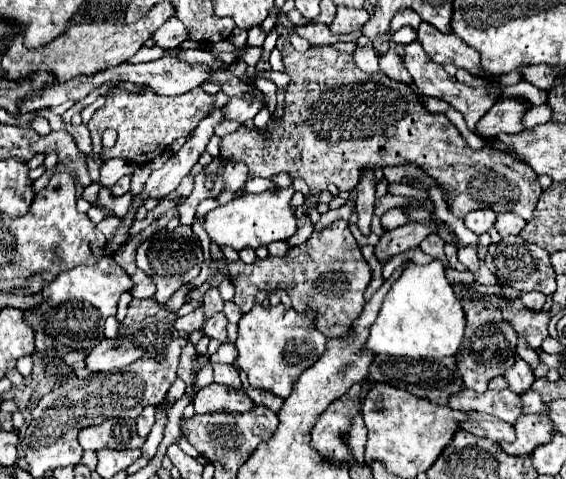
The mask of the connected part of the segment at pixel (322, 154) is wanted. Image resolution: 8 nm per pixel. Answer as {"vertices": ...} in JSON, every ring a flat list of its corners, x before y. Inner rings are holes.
{"vertices":[[283,45,281,53,285,73,289,73,291,77,291,85,287,87,285,117,279,121,271,121,267,127,271,139,263,139,257,131,241,127,237,133,225,135,221,141,221,155,233,161,243,161,249,167,249,177,273,177,281,171,289,173,291,177,301,177,311,189,311,197,309,201,305,201,305,205,309,205,319,201,319,193,327,191,329,183,333,183,339,191,351,193,359,181,359,169,365,165,393,167,411,163,423,169,429,177,435,177,439,187,445,187,445,193,449,195,449,211,459,219,475,209,493,209,497,213,511,211,521,215,525,221,533,217,533,209,543,193,537,181,537,173,533,173,529,165,513,161,509,155,495,151,489,145,473,151,461,137,457,127,449,123,443,113,429,113,423,105,419,105,419,93,413,85,393,81,383,73,363,73,355,65,353,55,337,51,333,47,311,47,307,53,297,53,291,45],[305,127,309,127,309,145,305,143,305,139,293,137,293,131]]}

